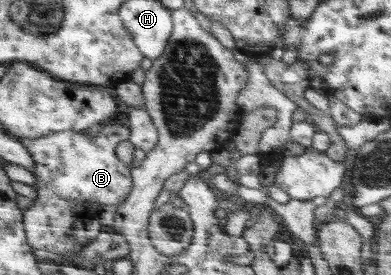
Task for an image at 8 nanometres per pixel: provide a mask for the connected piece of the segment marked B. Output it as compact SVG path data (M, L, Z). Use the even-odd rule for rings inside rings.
M123 118L112 121L111 124L101 126L96 130L95 136L85 136L83 132L63 131L55 134L43 136L41 138L21 138L18 139L27 149L31 159L33 159L33 175L36 183L36 198L33 206L26 209L24 216L26 225L27 241L33 248L37 250L45 250L57 254L77 253L81 251L81 244L77 244L77 240L69 238L71 226L74 222L78 222L80 218L87 219L97 218L97 214L105 208L105 206L118 206L130 196L133 189L133 168L126 166L116 155L115 149L118 144L123 141L130 140L129 126ZM74 206L84 208L85 212L81 212L74 216L72 213Z

